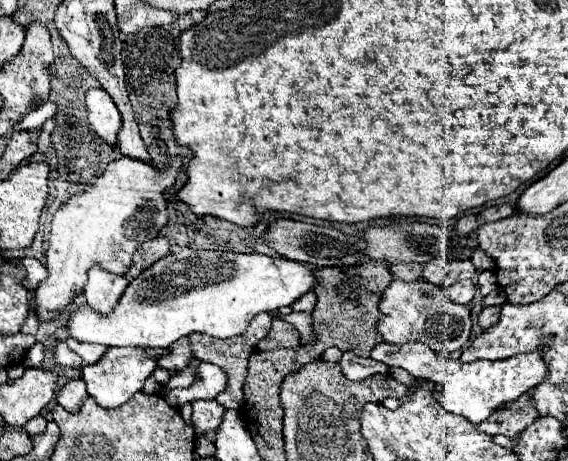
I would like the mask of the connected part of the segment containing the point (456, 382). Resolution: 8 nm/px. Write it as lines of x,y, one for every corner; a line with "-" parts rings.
382,342
372,350
370,358
384,362
388,366
400,366
406,372
410,372
414,378
440,382
444,386
444,392
440,394
440,402
444,404
444,408
468,418
474,424
484,422
484,418
488,418
496,408
502,408
504,404
514,402
518,396
534,388
548,376
548,366
538,352
516,354
500,362
490,362
490,360
460,362
460,360
432,352
422,342
406,342
402,346

